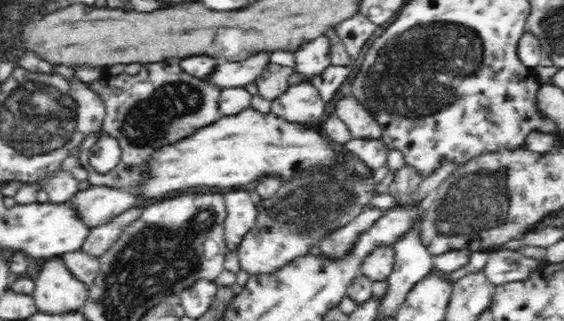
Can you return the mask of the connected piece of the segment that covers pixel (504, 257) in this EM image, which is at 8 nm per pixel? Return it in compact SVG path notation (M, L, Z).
M493 249L488 252L487 263L483 265L481 274L491 283L499 285L536 275L542 265L525 257L520 251Z

